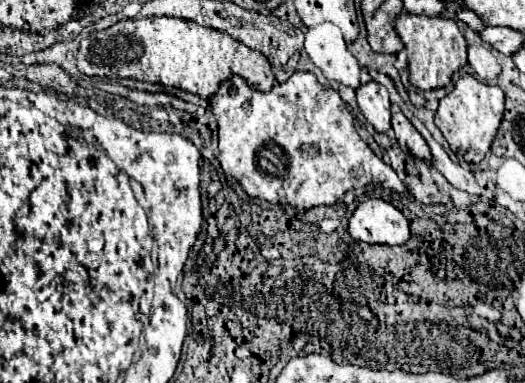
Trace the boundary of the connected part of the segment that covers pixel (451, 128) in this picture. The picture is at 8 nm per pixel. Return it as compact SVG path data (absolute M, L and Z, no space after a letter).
M464 74L454 84L454 90L440 100L434 124L450 144L452 152L466 162L480 162L490 150L490 144L500 128L504 116L504 92L500 86L482 84L474 76Z

